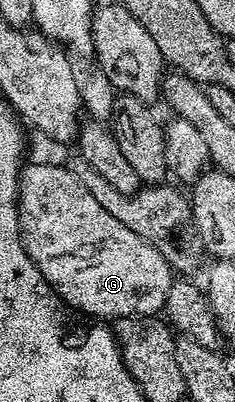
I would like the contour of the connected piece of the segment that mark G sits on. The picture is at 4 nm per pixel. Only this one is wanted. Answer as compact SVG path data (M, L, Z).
M27 164L23 168L22 176L18 178L18 225L22 229L24 247L32 259L32 263L36 263L40 275L44 275L47 283L56 290L58 298L79 314L90 319L117 319L120 317L153 317L165 310L168 291L172 284L170 265L146 239L140 238L140 235L129 230L120 220L113 218L108 211L105 211L104 207L100 207L100 203L96 203L93 195L85 189L84 183L80 183L80 179L76 179L76 175L72 175L66 165Z

